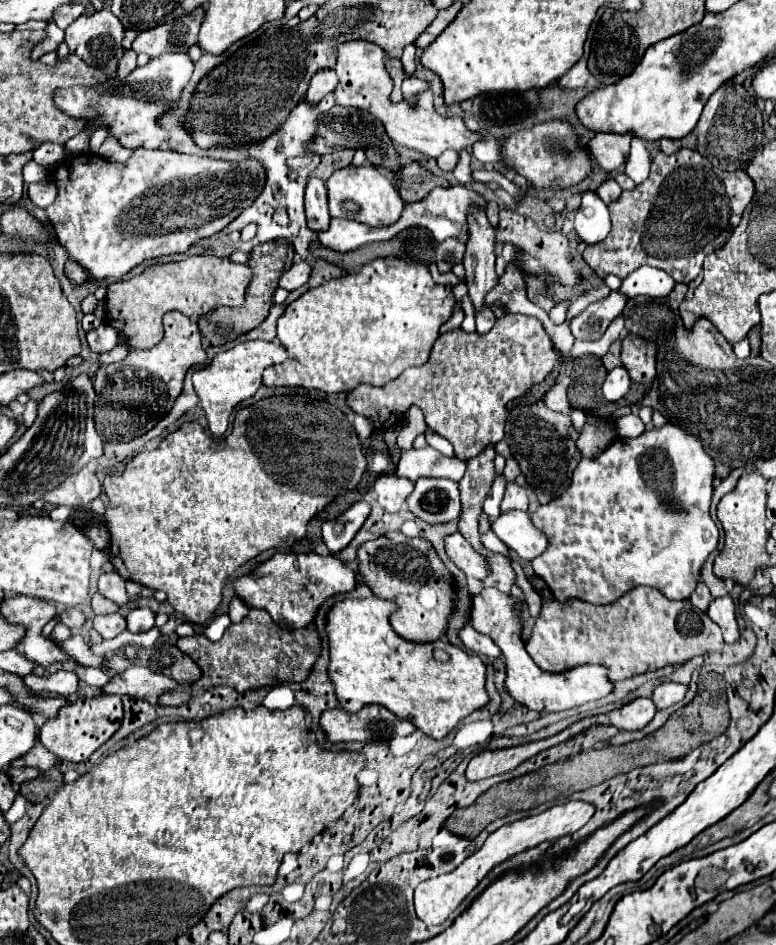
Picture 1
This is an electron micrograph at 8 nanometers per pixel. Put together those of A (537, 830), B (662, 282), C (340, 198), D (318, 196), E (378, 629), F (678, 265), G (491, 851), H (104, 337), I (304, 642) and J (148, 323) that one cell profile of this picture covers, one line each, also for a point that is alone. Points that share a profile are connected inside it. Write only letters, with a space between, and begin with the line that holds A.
A G
B
C
D
E
F
H
I
J

